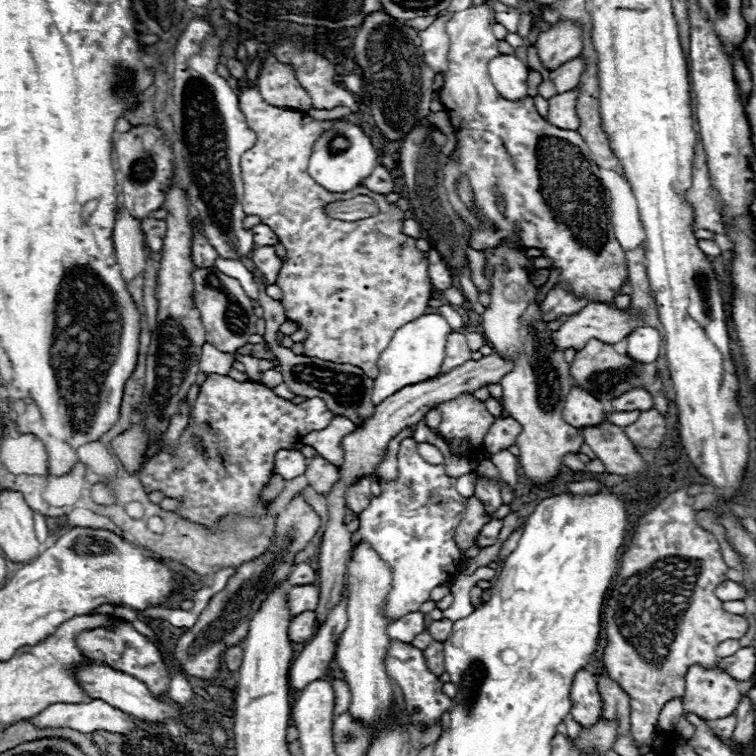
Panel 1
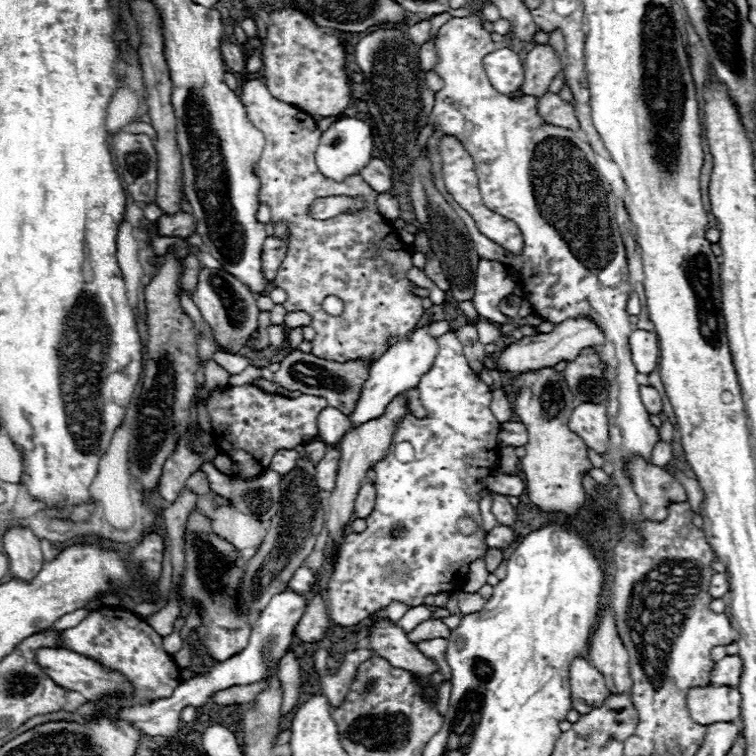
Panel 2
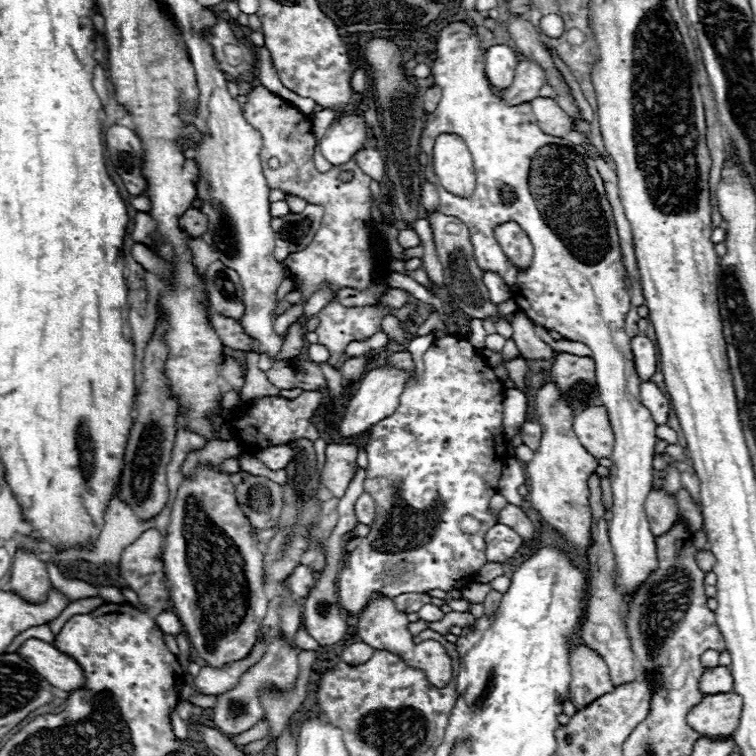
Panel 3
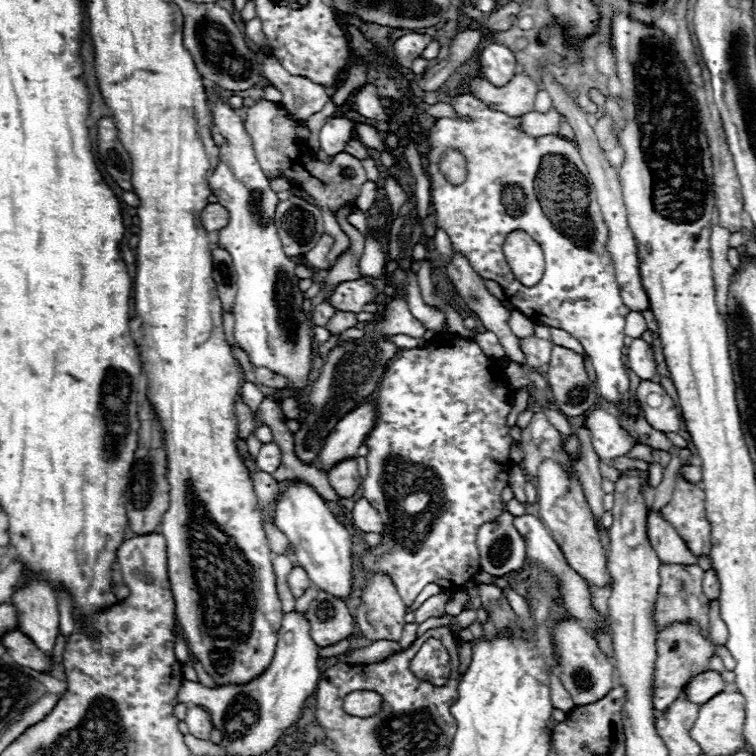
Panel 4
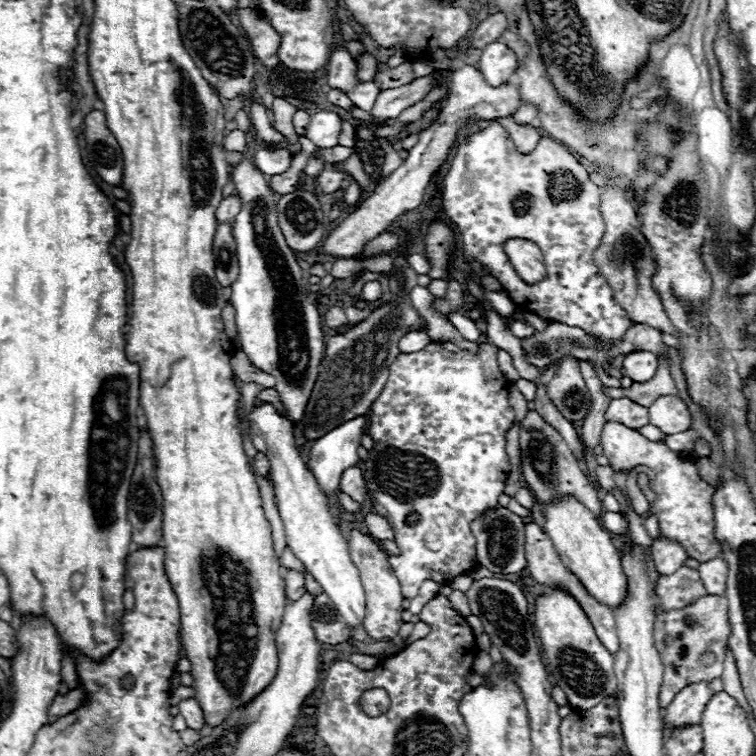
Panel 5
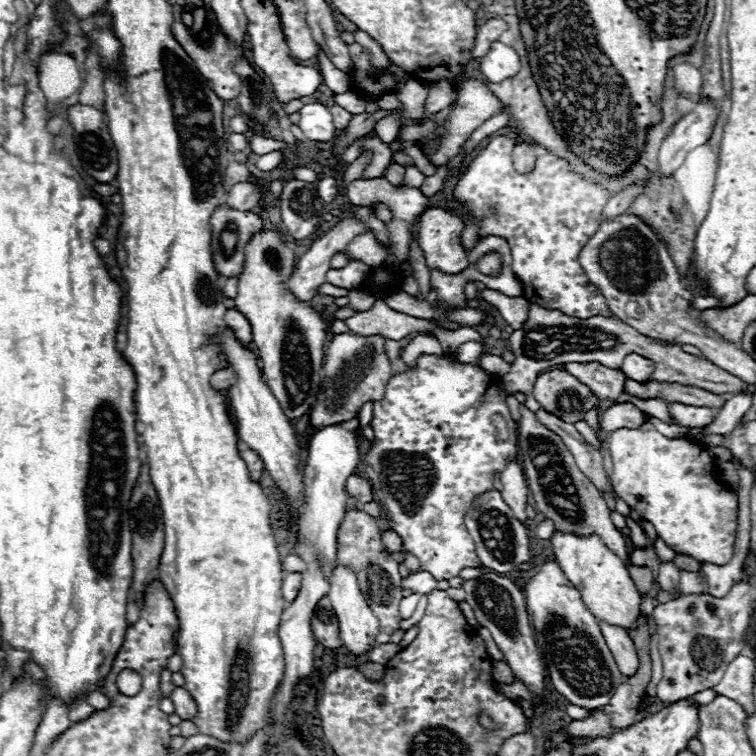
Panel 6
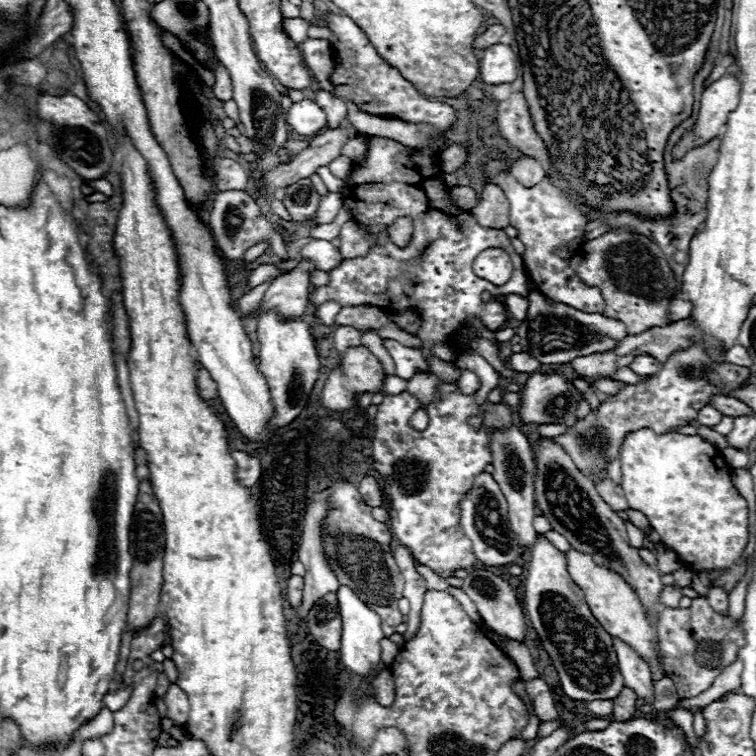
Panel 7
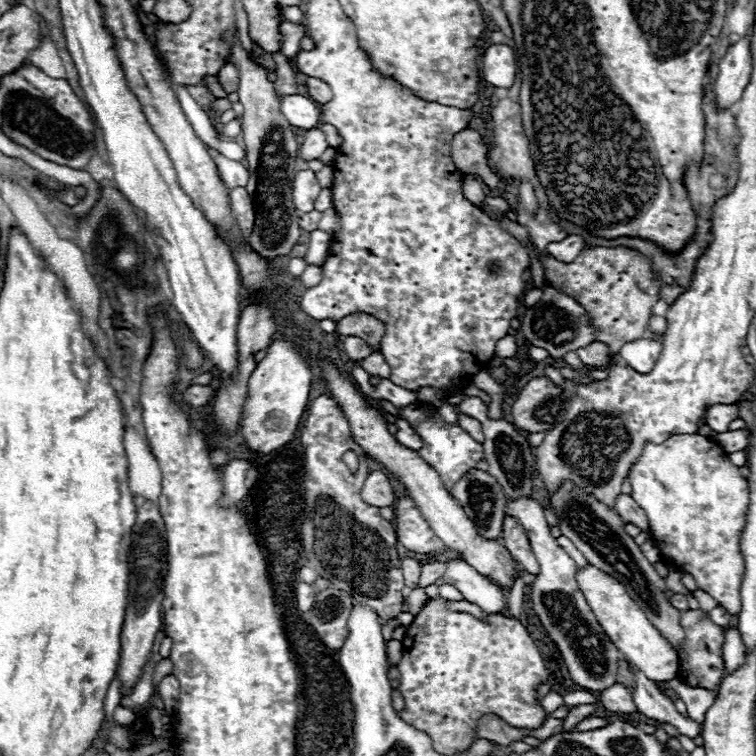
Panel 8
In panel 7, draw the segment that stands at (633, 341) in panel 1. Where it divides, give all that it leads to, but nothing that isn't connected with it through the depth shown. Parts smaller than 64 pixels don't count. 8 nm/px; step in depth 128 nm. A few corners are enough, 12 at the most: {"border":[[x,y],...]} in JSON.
{"border":[[650,354],[636,356],[630,368],[640,376],[652,376],[660,362]]}

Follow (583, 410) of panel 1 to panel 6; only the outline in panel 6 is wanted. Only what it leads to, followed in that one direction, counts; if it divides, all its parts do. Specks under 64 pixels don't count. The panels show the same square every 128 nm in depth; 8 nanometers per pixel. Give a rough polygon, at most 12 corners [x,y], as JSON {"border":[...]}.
{"border":[[610,432],[614,490],[674,552],[732,560],[738,496],[704,444]]}

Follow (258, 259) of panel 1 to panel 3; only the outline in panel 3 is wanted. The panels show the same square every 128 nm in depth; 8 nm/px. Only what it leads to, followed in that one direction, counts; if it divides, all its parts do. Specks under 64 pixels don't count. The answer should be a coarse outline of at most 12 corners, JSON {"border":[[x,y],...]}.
{"border":[[322,206],[272,220],[276,260],[310,244],[320,226]]}

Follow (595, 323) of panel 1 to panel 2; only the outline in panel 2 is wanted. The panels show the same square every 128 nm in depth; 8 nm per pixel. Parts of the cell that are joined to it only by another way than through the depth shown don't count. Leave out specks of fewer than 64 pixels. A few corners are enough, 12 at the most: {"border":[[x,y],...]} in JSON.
{"border":[[564,320],[496,356],[496,368],[526,372],[574,360],[604,336],[588,320]]}

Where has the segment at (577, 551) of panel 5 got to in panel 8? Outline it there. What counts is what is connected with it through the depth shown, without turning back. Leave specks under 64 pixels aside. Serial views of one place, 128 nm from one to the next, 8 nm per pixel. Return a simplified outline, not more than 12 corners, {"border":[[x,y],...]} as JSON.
{"border":[[576,574],[598,624],[646,678],[678,676],[672,644],[610,574]]}

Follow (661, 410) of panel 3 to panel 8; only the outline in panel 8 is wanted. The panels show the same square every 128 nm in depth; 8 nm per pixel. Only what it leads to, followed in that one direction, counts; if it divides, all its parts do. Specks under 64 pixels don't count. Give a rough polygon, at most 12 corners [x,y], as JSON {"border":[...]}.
{"border":[[716,404],[706,410],[706,424],[726,432],[740,418],[740,404]]}

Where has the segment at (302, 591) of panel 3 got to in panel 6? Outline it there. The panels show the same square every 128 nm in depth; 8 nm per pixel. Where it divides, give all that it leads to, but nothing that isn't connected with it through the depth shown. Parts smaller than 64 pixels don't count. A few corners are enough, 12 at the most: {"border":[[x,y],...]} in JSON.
{"border":[[286,574],[282,594],[286,602],[296,600],[302,574]]}

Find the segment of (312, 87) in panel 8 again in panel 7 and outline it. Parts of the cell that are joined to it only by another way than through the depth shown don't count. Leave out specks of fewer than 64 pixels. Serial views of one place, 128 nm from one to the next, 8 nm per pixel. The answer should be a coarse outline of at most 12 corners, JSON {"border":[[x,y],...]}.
{"border":[[326,90],[314,102],[326,112],[328,126],[336,128],[346,116],[346,104]]}

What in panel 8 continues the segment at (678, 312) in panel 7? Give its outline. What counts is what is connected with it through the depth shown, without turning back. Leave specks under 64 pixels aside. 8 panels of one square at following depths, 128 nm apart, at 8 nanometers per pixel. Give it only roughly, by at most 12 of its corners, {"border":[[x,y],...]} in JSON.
{"border":[[652,316],[648,320],[646,330],[652,334],[666,332],[666,318]]}

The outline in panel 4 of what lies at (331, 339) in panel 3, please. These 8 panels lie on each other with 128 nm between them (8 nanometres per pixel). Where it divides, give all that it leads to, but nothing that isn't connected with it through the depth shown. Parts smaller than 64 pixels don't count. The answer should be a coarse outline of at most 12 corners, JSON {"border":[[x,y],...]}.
{"border":[[336,312],[326,324],[330,334],[354,328],[356,314]]}

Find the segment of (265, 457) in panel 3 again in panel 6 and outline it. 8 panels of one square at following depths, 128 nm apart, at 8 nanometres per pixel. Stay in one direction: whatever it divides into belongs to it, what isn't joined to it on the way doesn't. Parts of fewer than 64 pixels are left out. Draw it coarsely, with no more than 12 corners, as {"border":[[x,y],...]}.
{"border":[[240,450],[250,480],[260,480],[264,462],[254,450]]}

